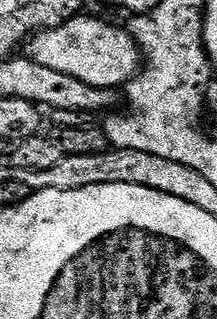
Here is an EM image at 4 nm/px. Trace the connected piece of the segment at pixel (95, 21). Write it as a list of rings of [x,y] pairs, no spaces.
[[[76,16],[52,30],[41,30],[26,43],[26,57],[32,58],[37,64],[45,64],[45,68],[54,68],[56,72],[65,72],[65,76],[77,76],[77,80],[85,80],[85,84],[93,84],[97,88],[122,87],[131,81],[141,69],[141,55],[138,46],[127,33],[126,29],[110,26],[99,18]]]

